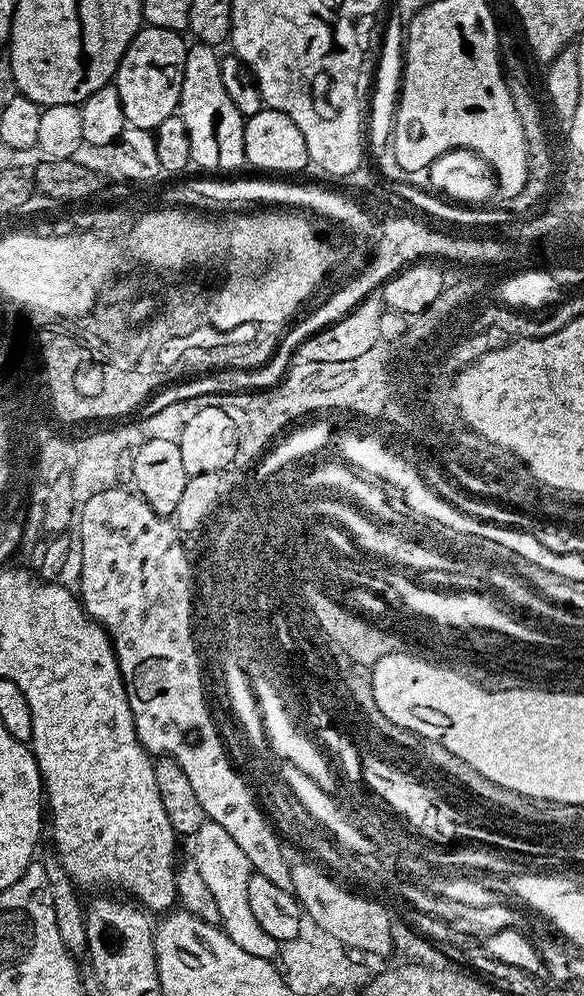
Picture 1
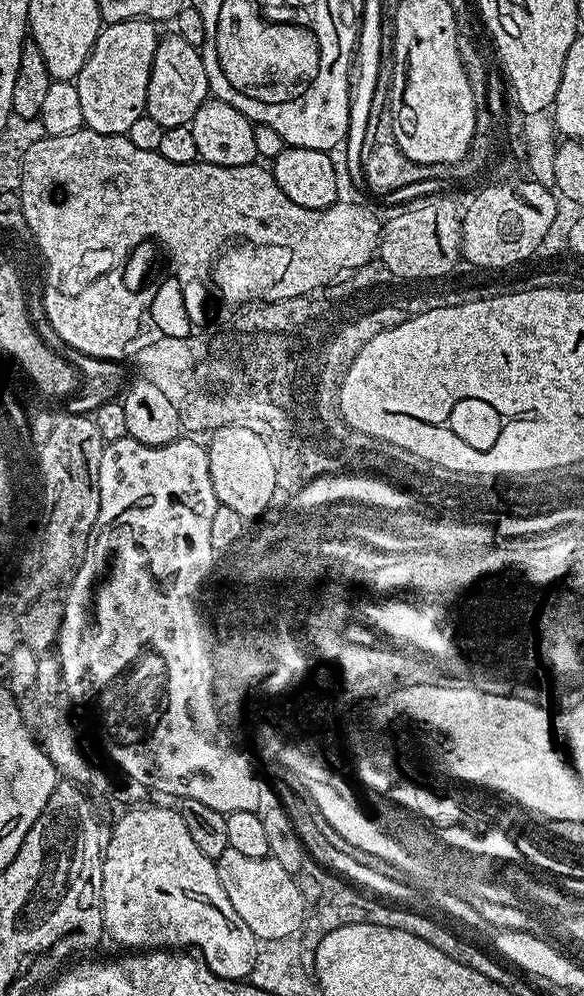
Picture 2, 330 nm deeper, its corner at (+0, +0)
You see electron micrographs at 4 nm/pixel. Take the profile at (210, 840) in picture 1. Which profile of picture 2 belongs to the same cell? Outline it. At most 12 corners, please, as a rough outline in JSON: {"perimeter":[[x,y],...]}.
{"perimeter":[[230,847],[218,882],[257,941],[295,937],[305,893],[276,860]]}

